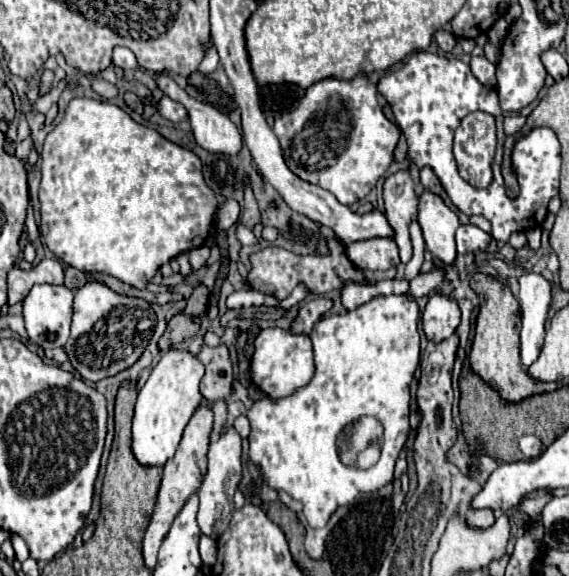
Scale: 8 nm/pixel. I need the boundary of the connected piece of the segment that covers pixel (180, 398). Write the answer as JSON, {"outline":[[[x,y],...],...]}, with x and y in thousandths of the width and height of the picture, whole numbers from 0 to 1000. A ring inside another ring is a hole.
{"outline":[[[301,606],[272,634],[258,665],[248,672],[237,700],[234,790],[244,804],[286,807],[297,793],[308,790],[311,773],[318,766],[318,752],[357,693],[350,679],[350,661],[357,651],[357,630],[329,606]]]}

